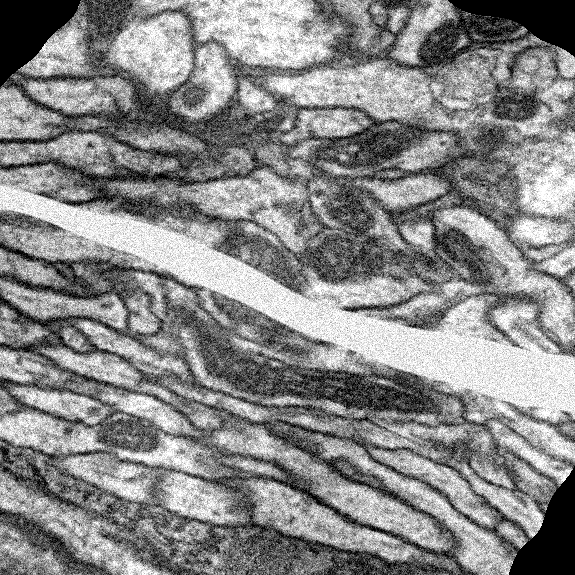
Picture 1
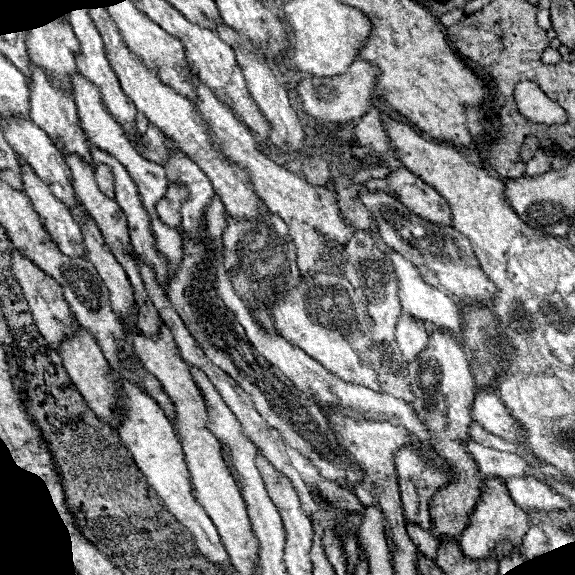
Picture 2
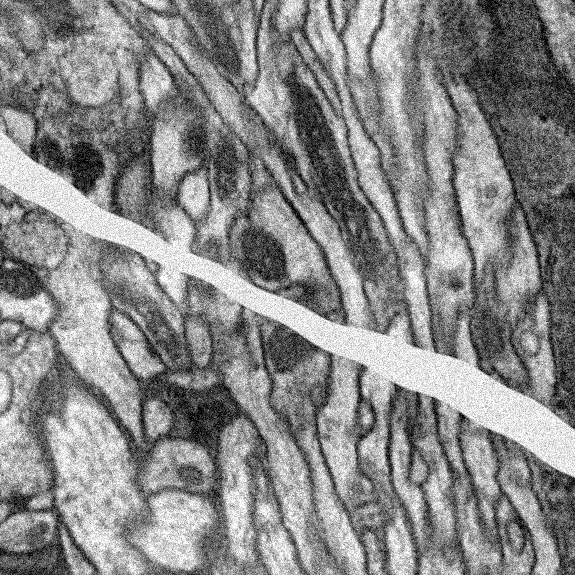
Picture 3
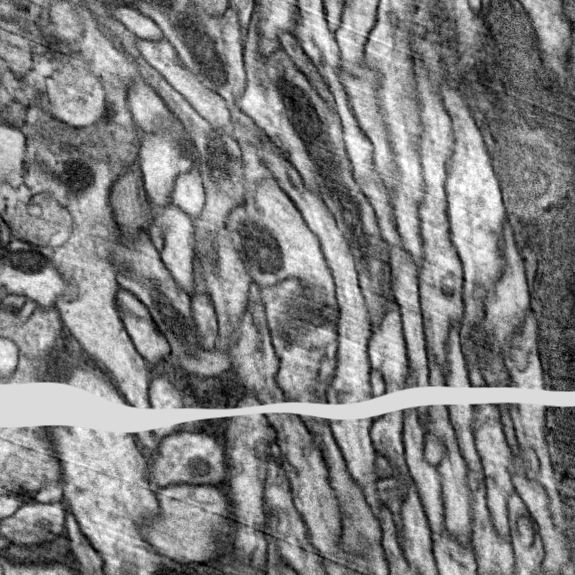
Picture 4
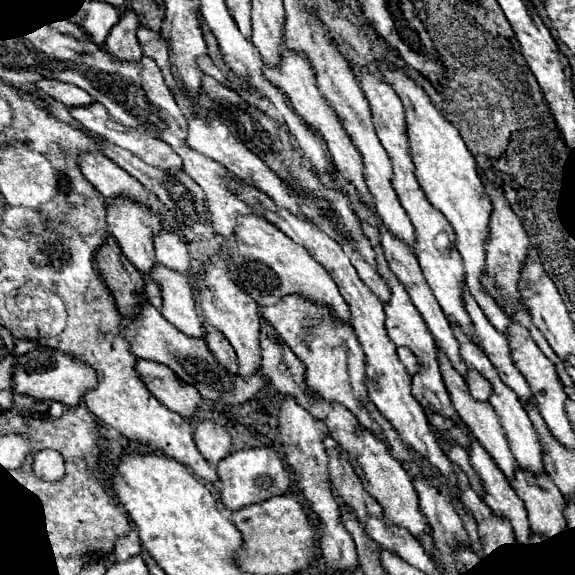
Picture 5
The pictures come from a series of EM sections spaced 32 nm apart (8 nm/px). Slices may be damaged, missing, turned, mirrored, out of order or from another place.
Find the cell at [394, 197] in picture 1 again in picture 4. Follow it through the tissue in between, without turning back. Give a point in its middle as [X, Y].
[178, 257]

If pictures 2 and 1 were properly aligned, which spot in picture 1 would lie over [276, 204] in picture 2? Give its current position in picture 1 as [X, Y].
[230, 213]

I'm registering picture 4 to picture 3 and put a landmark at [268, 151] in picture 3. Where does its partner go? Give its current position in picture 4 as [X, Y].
[261, 146]

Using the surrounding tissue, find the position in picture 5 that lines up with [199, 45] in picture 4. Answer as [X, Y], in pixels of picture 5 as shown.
[128, 98]

